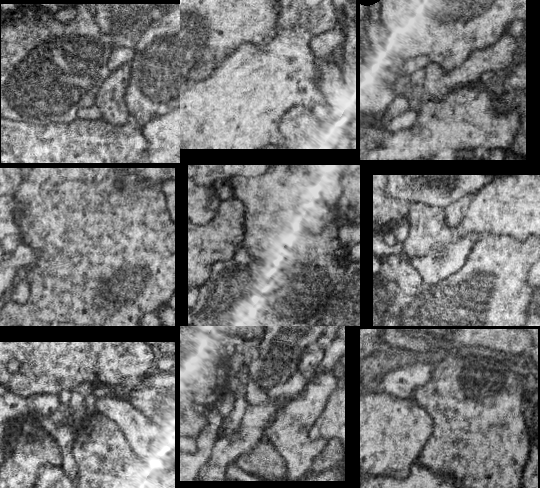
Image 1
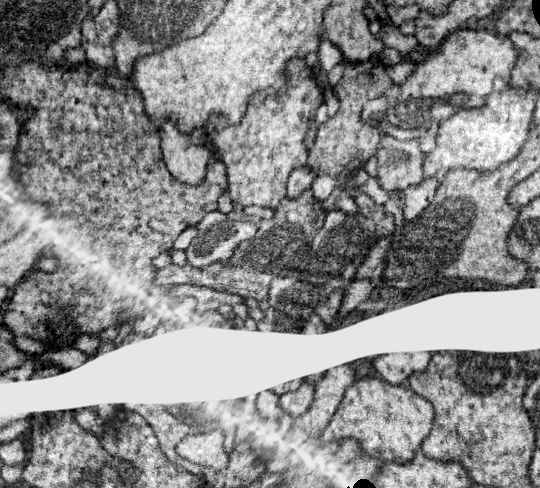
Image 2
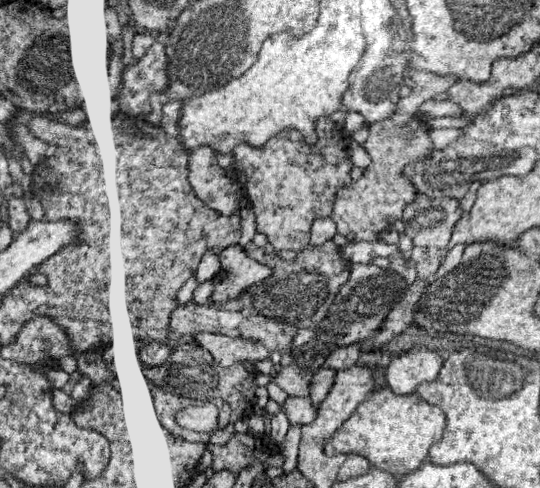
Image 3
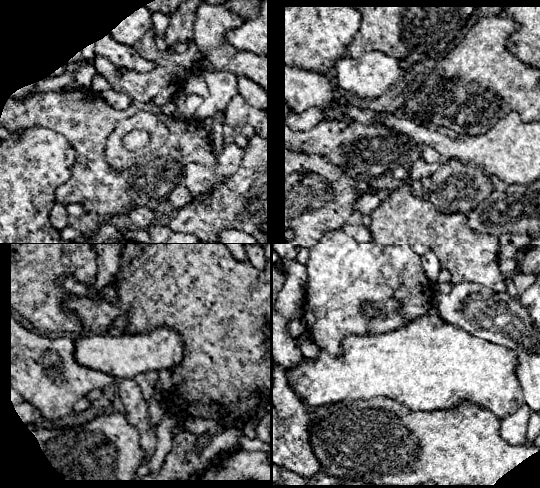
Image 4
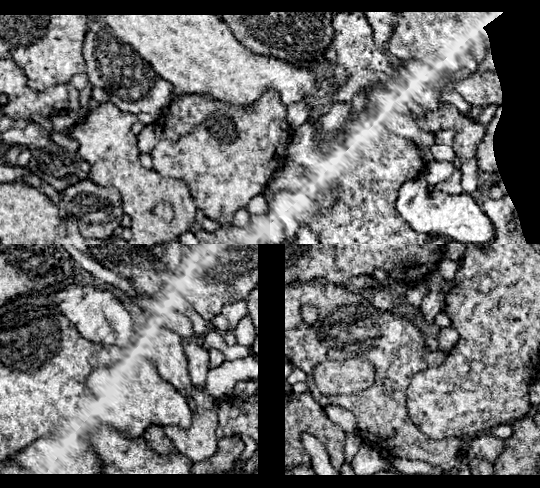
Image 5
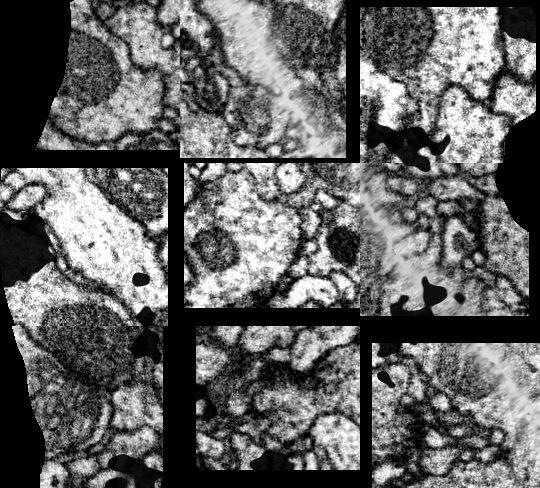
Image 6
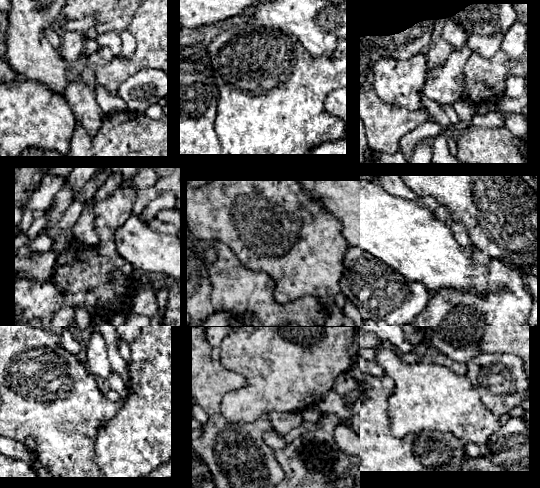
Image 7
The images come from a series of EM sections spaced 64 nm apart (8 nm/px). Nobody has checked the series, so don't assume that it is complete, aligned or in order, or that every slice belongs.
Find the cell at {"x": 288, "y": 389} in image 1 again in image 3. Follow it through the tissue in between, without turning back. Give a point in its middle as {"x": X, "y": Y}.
{"x": 299, "y": 411}

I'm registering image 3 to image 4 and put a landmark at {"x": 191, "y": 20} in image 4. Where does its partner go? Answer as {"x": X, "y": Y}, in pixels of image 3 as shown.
{"x": 306, "y": 486}

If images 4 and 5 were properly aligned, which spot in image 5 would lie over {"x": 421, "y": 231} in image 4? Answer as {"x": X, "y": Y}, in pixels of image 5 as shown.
{"x": 146, "y": 190}

